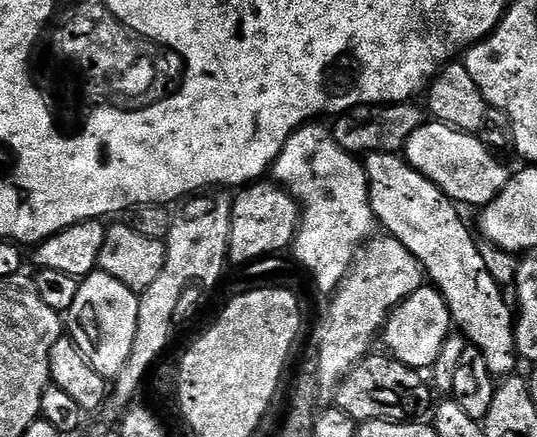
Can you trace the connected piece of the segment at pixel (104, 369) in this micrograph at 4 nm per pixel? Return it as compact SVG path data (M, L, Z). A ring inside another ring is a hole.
M90 282L79 283L76 290L76 302L64 314L64 328L68 333L68 339L77 346L80 354L88 358L92 370L96 374L107 378L113 378L124 370L128 358L132 354L132 342L136 338L136 322L138 321L138 301L139 293L128 290L128 286L116 284L113 282L102 282L106 284L86 284Z

